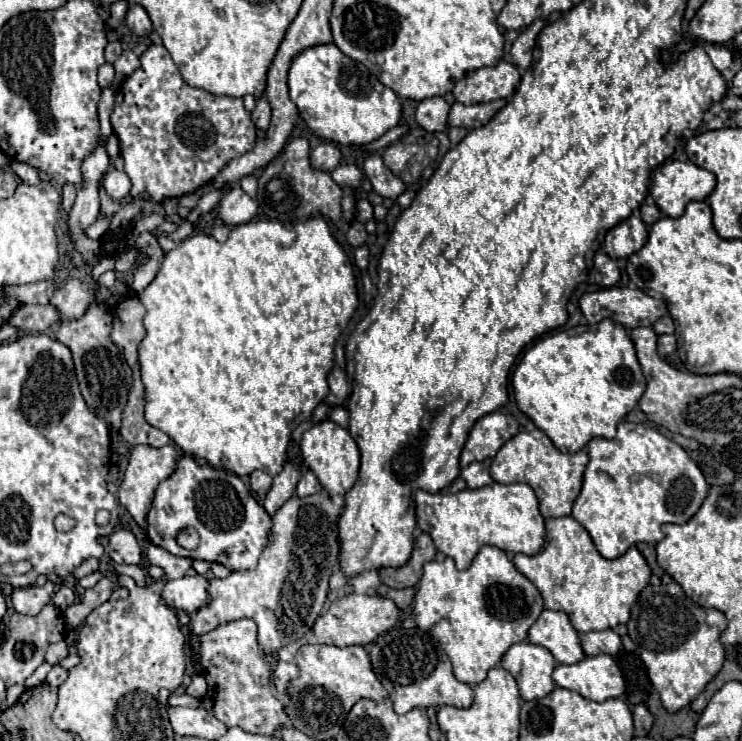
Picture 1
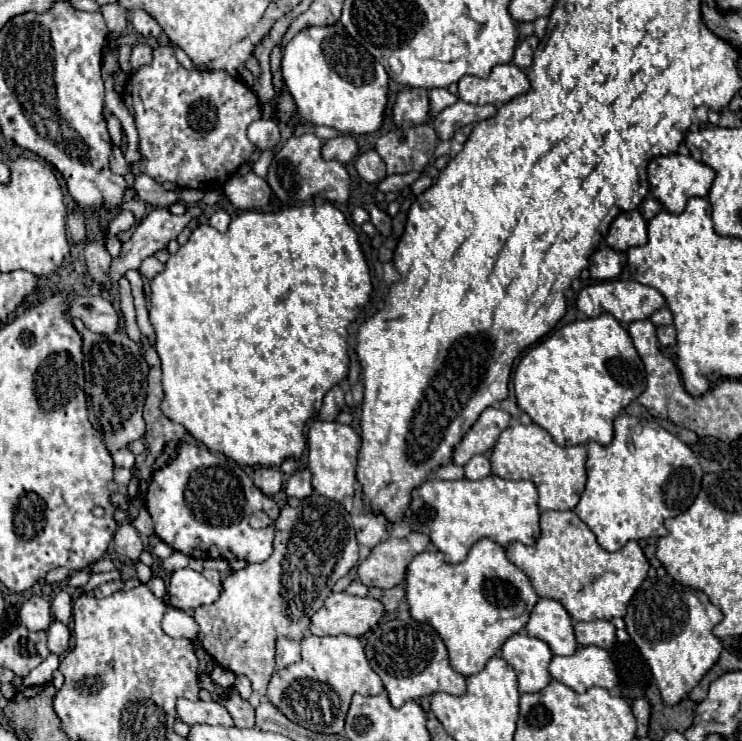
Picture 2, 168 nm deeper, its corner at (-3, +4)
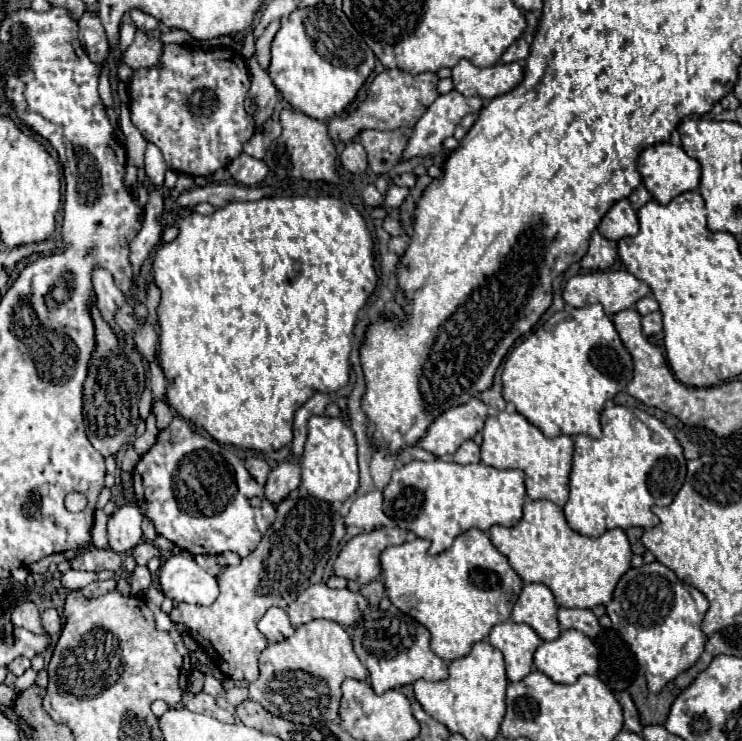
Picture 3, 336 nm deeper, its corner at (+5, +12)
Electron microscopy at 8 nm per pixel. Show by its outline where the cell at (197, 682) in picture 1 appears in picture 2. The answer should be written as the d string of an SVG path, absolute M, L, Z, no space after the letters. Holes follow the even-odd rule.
M216 666L216 668L210 672L210 678L212 678L216 684L224 686L224 688L228 688L228 686L234 684L234 674L228 672L228 670L224 670L224 668L220 668L220 666Z

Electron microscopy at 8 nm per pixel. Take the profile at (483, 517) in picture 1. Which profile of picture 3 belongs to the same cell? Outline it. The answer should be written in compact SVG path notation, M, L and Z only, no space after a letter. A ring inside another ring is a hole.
M436 458L432 462L410 462L392 472L392 480L384 490L384 512L396 526L414 532L418 538L430 540L432 542L428 550L430 554L440 554L452 546L456 536L460 536L470 528L490 530L496 524L506 528L516 526L522 520L524 498L526 498L524 472L520 470L496 470L482 462L460 466Z

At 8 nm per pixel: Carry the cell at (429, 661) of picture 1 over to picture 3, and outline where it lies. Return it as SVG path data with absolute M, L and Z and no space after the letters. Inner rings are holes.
M398 608L390 610L368 610L354 630L354 652L360 662L370 672L370 684L376 694L384 694L406 684L414 684L424 678L430 682L440 682L448 678L448 664L438 658L430 648L430 632L416 622L412 616L400 612Z

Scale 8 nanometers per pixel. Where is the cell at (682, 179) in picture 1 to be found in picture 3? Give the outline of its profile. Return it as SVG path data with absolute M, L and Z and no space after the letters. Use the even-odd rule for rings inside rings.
M670 142L648 146L638 158L638 172L642 176L646 190L662 206L666 206L672 198L676 198L682 192L696 190L698 184L700 184L700 164L698 164L698 160L690 158L680 146L674 146Z

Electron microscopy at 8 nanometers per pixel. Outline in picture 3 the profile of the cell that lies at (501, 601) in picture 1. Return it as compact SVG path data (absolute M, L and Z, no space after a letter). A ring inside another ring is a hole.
M470 528L464 534L460 534L454 540L452 548L438 556L428 554L428 542L424 538L404 542L402 546L390 546L382 552L380 566L386 582L386 592L392 604L428 628L432 636L432 652L446 662L464 658L472 650L472 644L486 640L486 636L496 624L506 622L522 592L522 580L516 574L516 570L508 564L508 558L500 554L492 546L488 534L478 528Z

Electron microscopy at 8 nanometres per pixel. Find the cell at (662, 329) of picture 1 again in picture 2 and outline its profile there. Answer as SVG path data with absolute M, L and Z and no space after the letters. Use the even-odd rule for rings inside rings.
M664 306L664 308L656 310L656 312L650 316L650 322L654 322L654 326L666 326L666 324L672 324L672 312Z

